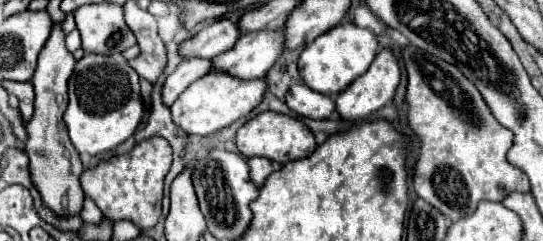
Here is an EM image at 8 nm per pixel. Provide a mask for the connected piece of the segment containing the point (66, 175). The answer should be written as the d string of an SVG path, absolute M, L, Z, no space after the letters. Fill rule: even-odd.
M54 24L50 40L40 52L38 68L32 78L32 86L36 90L36 104L34 104L34 116L26 124L28 130L26 154L30 158L30 172L34 184L42 194L44 204L52 208L56 214L78 214L82 210L82 200L84 200L80 188L80 174L84 166L66 134L66 124L62 120L62 114L68 106L68 78L72 70L74 70L74 58L64 46L64 32L60 24Z

